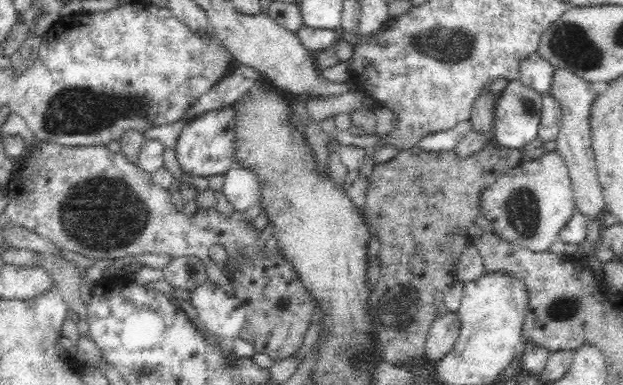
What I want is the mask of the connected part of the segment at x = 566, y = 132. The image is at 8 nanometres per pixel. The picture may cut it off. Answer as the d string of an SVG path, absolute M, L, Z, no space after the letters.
M554 69L549 95L556 99L562 109L562 124L556 138L556 151L564 159L569 170L575 198L575 210L590 219L601 220L606 212L602 185L598 182L598 169L592 133L590 133L590 106L601 92L601 86L590 83L566 69Z

